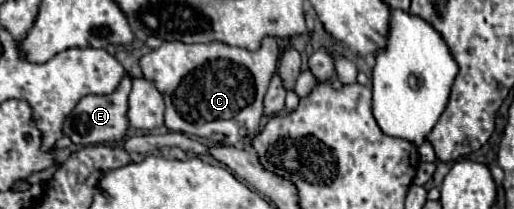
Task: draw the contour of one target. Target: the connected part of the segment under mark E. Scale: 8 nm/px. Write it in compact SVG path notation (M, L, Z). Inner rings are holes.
M125 73L121 83L117 85L115 93L111 93L111 95L87 95L77 103L77 107L65 119L65 125L63 125L63 131L71 137L71 141L75 145L85 147L85 145L95 145L95 143L113 143L113 141L121 141L125 137L127 127L129 127L127 97L131 91L131 81L133 81L133 77L129 73Z

